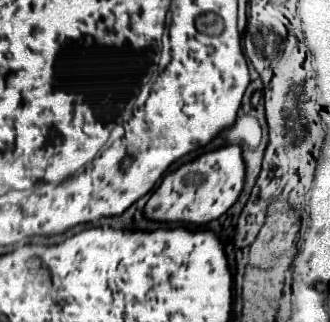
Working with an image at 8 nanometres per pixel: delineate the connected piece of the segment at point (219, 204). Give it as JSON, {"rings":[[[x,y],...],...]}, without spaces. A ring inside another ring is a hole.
{"rings":[[[226,145],[214,151],[206,151],[200,157],[182,163],[170,171],[158,189],[152,193],[144,207],[144,215],[154,221],[184,221],[184,223],[208,223],[226,213],[238,199],[246,181],[246,163],[240,145]]]}

